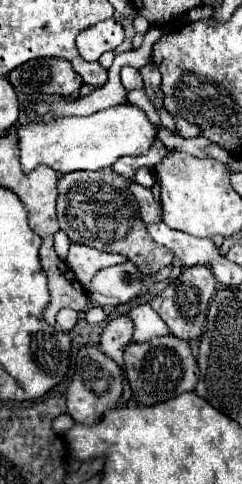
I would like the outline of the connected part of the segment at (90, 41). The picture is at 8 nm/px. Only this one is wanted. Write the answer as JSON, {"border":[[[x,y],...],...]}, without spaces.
{"border":[[[112,17],[84,29],[76,37],[76,47],[86,61],[98,61],[102,53],[114,51],[122,41],[124,41],[122,23],[116,17]]]}

